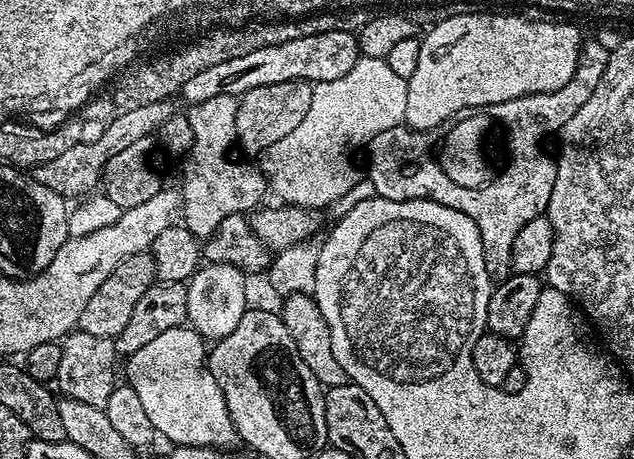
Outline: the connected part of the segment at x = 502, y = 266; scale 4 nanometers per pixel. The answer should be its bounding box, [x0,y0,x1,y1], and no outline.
[367,76,593,283]

